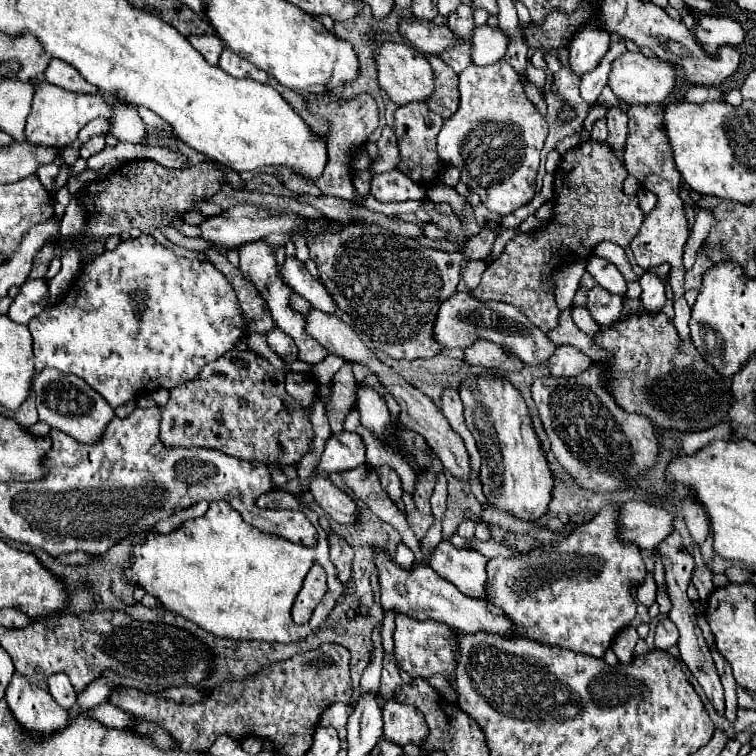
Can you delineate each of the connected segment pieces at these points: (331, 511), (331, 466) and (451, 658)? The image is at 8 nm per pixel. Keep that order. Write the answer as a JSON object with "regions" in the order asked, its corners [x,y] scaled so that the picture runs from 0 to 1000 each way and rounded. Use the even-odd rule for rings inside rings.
{"regions":[[[[418,631],[410,639],[410,649],[418,660],[418,665],[444,689],[452,694],[468,694],[474,689],[474,668],[455,652],[450,649],[437,634]]],[[[455,570],[452,575],[439,575],[431,586],[429,602],[423,607],[421,620],[442,626],[442,623],[460,623],[481,615],[484,591],[474,573]]],[[[524,811],[521,851],[524,851],[521,869],[532,888],[537,888],[545,896],[558,896],[558,898],[569,898],[571,893],[585,893],[598,903],[598,909],[603,909],[601,885],[606,877],[606,843],[598,829],[582,821],[571,821],[571,819],[556,821],[556,819],[545,819],[540,813]]]]}

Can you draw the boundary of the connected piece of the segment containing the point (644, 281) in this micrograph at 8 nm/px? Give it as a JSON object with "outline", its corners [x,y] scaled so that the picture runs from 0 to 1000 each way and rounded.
{"outline":[[[852,361],[849,369],[847,369],[847,377],[849,377],[849,403],[854,411],[860,414],[870,414],[878,401],[881,401],[881,382],[878,382],[878,369],[868,361]]]}

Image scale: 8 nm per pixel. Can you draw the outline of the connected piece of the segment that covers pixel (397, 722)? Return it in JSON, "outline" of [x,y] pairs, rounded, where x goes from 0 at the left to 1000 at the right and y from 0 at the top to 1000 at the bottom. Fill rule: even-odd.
{"outline":[[[519,925],[508,930],[505,943],[508,943],[511,978],[526,985],[537,985],[537,983],[548,983],[553,988],[561,985],[566,975],[566,962],[558,943],[548,933],[537,933]]]}

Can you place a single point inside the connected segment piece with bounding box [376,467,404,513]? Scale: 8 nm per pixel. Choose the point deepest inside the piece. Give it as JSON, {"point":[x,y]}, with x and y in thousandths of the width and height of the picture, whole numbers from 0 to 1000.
{"point":[517,640]}

